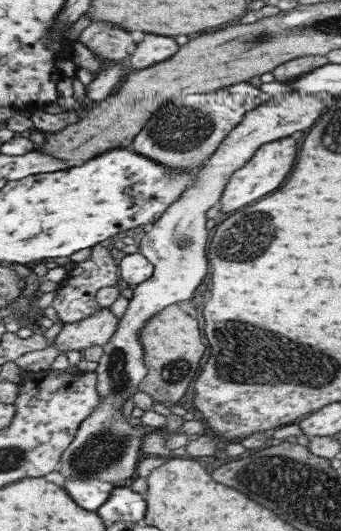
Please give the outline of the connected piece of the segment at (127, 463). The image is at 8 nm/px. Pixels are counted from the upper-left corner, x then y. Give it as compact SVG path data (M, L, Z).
M291 87L291 92L270 97L246 112L242 120L227 133L218 147L205 161L206 164L196 172L196 178L184 192L176 196L172 205L164 210L156 221L149 224L137 238L138 251L153 266L147 281L132 286L132 298L122 318L119 319L112 337L102 345L102 355L97 361L96 392L100 403L94 411L80 421L78 429L68 447L60 455L56 471L66 478L94 478L113 483L128 483L135 477L135 467L140 451L140 438L150 428L142 425L132 426L121 414L125 399L139 389L140 381L147 374L143 367L144 349L138 341L138 332L144 322L168 305L182 303L200 285L208 273L206 250L208 249L208 230L206 230L206 211L219 201L228 177L248 161L250 155L268 141L296 135L308 129L314 119L324 109L324 103L315 94L302 93Z

